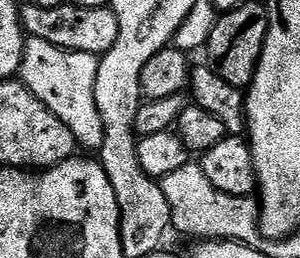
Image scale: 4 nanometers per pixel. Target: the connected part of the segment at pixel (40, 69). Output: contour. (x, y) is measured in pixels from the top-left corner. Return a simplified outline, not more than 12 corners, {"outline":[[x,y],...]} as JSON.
{"outline":[[27,37],[23,86],[102,150],[93,53]]}

